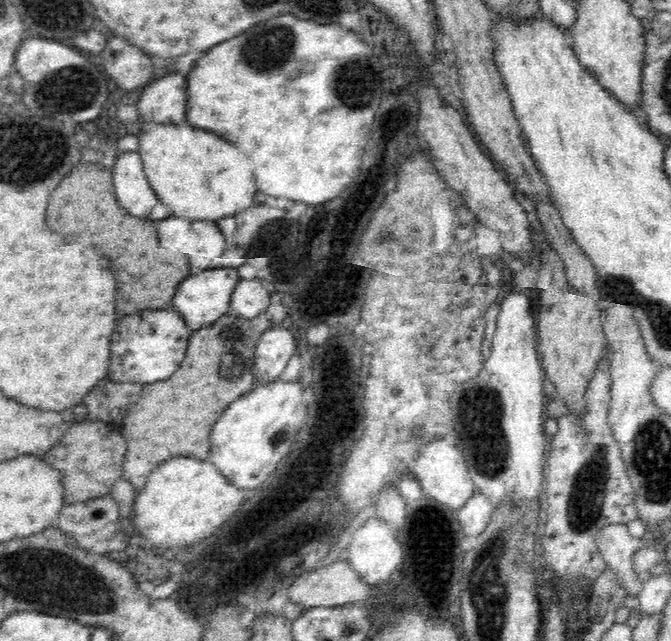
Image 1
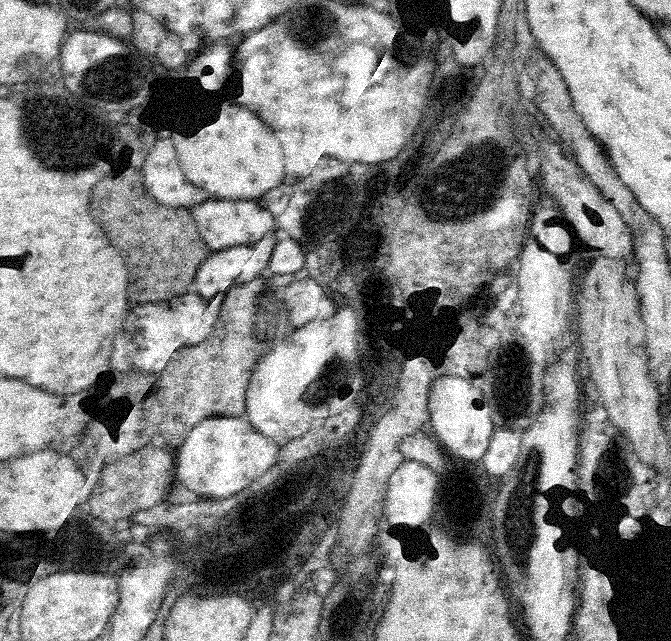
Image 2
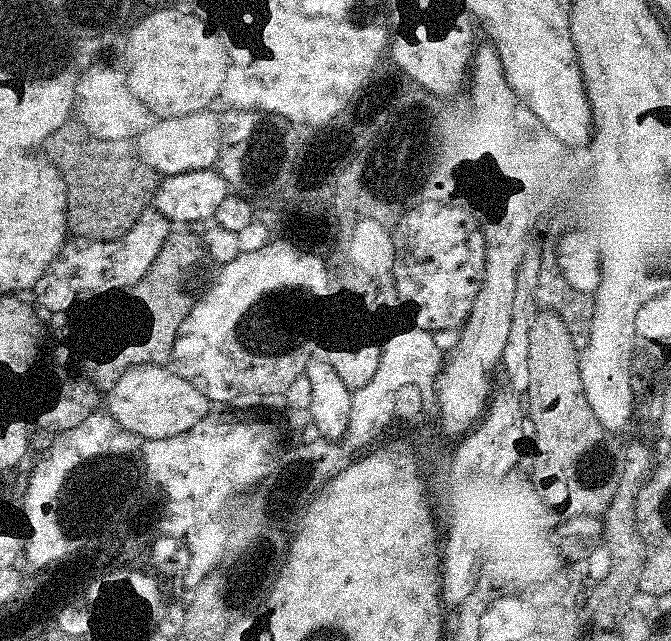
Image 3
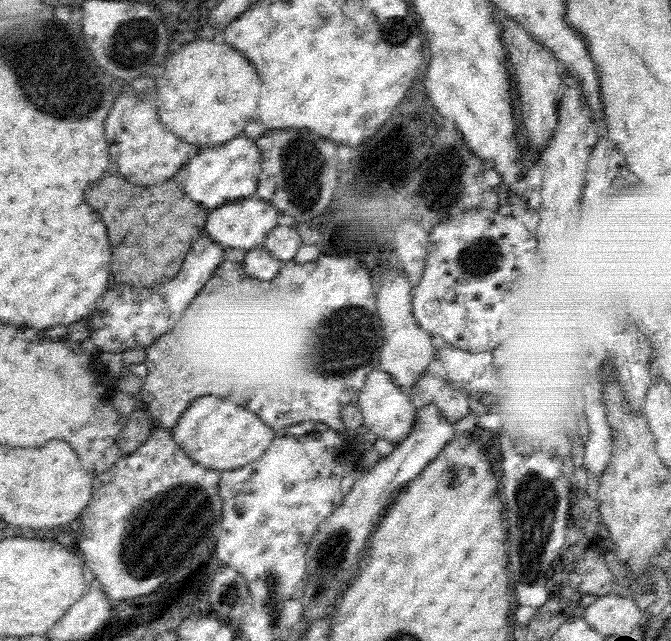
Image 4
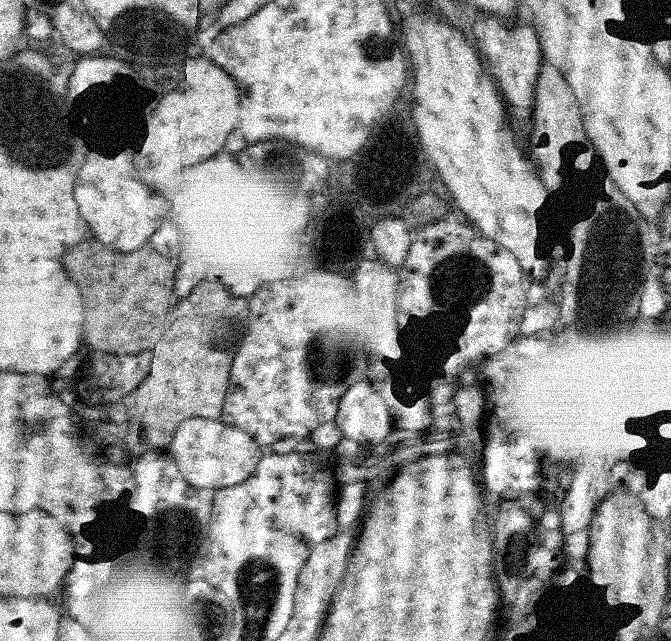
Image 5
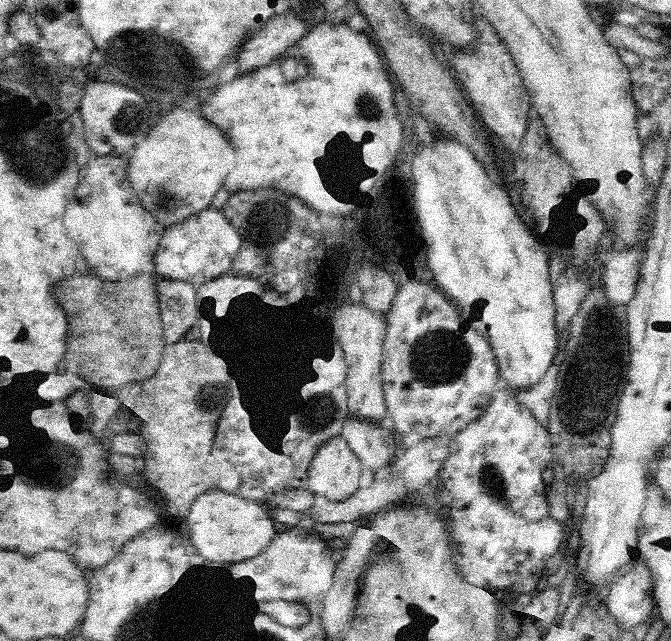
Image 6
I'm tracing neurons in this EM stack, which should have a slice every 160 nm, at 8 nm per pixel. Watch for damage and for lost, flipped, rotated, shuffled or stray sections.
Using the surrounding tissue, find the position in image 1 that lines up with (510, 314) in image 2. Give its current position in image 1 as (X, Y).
(480, 355)

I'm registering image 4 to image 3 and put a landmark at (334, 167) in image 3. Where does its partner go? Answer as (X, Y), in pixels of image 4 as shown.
(376, 193)

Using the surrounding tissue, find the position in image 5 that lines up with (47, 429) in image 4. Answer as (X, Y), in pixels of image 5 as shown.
(25, 488)

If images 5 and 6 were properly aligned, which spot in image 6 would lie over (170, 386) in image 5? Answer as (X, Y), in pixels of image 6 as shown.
(180, 461)

